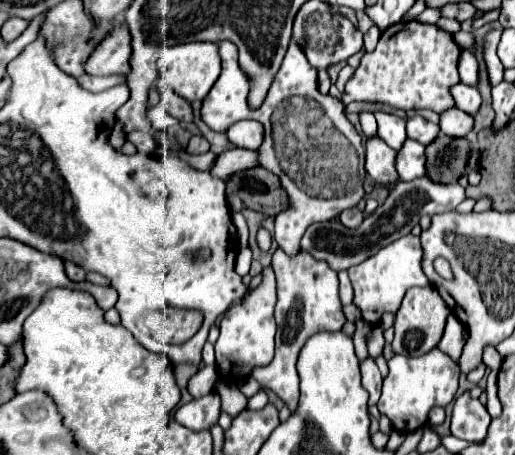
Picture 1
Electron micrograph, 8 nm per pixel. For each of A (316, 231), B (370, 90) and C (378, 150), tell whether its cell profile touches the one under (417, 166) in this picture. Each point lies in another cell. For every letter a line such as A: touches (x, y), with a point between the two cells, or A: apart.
A: touches (413, 179)
B: apart
C: touches (395, 167)

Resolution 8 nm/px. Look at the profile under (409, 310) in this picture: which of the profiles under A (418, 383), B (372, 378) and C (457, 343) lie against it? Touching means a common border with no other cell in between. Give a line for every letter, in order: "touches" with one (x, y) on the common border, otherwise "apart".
A: touches (415, 356)
B: apart
C: touches (443, 331)

